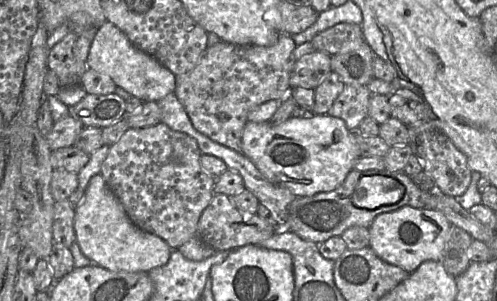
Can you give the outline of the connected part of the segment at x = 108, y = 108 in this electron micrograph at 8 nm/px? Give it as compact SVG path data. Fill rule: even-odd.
M116 92L110 94L87 94L70 107L70 114L81 121L84 127L108 127L122 119L126 102Z

